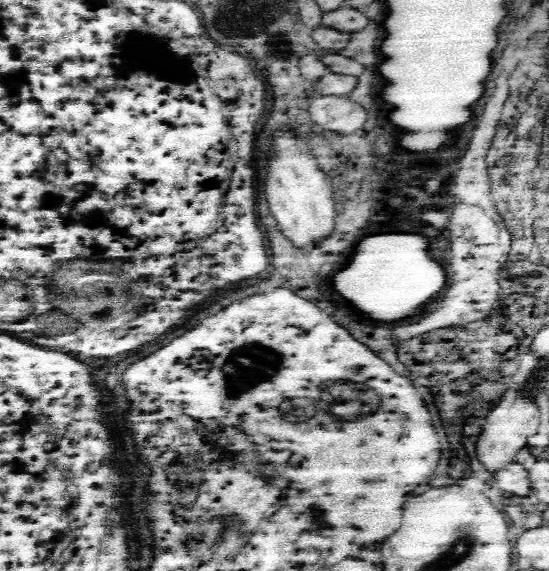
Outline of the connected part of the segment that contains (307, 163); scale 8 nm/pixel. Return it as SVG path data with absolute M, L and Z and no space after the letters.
M282 128L282 132L276 136L274 142L272 158L268 162L266 198L280 232L296 248L318 244L332 234L336 214L334 214L330 178L324 176L324 172L320 172L314 156L308 152L304 142L298 140L298 136L288 128Z

